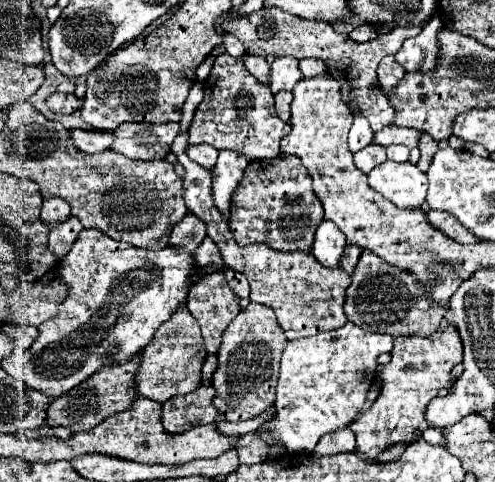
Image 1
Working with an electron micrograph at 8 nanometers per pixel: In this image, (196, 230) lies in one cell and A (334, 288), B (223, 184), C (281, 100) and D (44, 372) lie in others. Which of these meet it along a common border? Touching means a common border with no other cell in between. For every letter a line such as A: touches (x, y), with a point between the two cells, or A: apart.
A: touches (200, 220)
B: apart
C: apart
D: touches (179, 250)

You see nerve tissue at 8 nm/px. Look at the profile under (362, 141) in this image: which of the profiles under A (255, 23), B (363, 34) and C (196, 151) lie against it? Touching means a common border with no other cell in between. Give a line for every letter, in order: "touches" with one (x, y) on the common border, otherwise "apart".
A: touches (363, 116)
B: apart
C: apart

